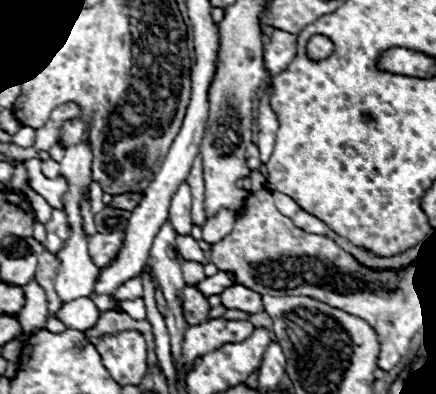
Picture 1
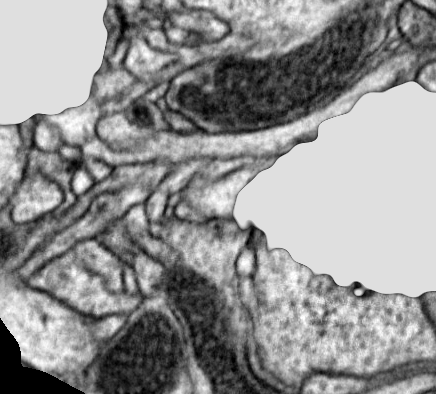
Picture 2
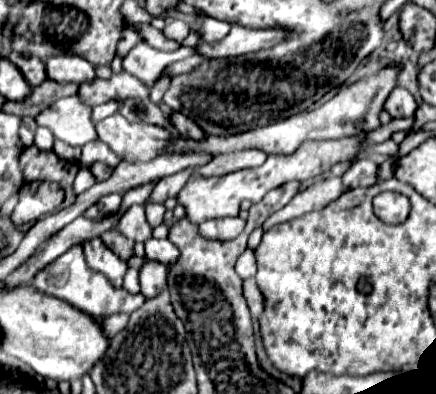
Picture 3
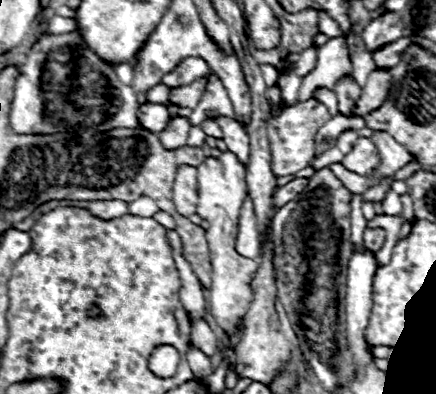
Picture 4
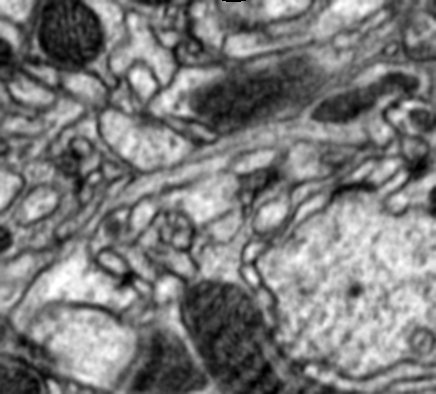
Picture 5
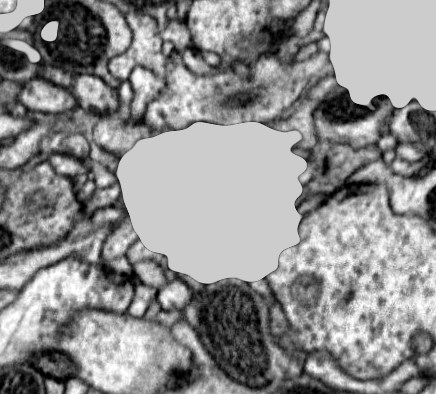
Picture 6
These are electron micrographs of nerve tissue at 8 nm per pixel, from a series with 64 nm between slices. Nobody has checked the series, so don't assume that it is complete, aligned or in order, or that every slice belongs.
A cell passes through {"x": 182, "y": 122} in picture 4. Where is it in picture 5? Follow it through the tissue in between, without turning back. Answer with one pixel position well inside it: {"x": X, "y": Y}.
{"x": 179, "y": 262}

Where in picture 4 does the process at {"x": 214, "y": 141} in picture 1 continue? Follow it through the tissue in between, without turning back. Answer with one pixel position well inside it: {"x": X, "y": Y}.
{"x": 221, "y": 189}

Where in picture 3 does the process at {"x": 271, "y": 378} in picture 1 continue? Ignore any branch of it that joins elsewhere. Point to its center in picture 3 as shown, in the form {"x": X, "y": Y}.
{"x": 113, "y": 324}

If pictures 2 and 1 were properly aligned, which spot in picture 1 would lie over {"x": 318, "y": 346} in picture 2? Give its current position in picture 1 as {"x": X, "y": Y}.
{"x": 397, "y": 187}

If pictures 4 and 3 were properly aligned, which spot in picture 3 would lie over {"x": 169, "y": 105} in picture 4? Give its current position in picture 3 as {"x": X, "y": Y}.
{"x": 142, "y": 269}

